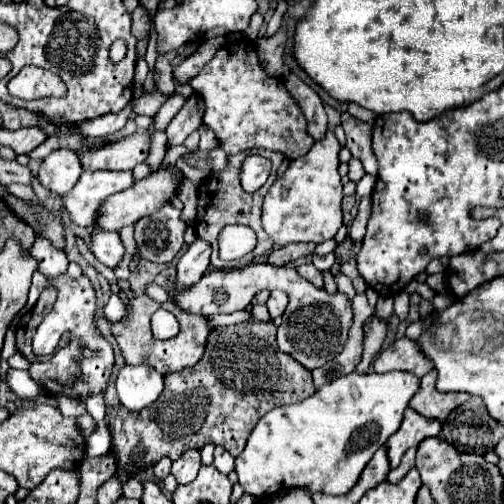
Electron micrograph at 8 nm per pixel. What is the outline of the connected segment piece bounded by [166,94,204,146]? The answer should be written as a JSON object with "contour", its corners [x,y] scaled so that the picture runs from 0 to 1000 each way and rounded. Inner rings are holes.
{"contour":[[[381,187],[381,194],[369,198],[369,206],[361,210],[361,218],[345,230],[345,238],[333,246],[329,254],[329,270],[337,278],[341,266],[341,282],[333,282],[337,290],[357,290],[365,286],[365,278],[401,250],[401,194],[393,187]]]}

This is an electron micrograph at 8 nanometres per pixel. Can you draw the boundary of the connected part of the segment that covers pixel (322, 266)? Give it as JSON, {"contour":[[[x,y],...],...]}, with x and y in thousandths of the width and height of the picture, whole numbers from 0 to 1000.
{"contour":[[[655,500],[655,504],[647,504],[647,508],[623,508],[619,512],[619,524],[631,532],[631,536],[655,536],[659,532],[659,524],[667,520],[667,504],[663,500]]]}

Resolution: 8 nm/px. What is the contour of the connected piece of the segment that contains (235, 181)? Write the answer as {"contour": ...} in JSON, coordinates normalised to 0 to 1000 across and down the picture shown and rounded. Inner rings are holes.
{"contour":[[[496,298],[496,302],[476,302],[472,310],[456,310],[456,313],[452,313],[452,317],[456,317],[452,337],[437,341],[437,345],[413,349],[409,361],[401,365],[401,373],[393,377],[393,425],[389,425],[385,448],[389,448],[389,464],[393,464],[393,468],[401,468],[405,476],[417,476],[417,484],[429,488],[429,504],[421,508],[421,528],[425,528],[425,532],[488,528],[488,520],[440,520],[437,508],[433,508],[433,468],[437,468],[440,452],[452,448],[452,444],[488,444],[488,448],[496,448],[496,452],[508,460],[512,484],[508,484],[508,496],[504,496],[504,512],[512,512],[512,508],[532,508],[532,504],[540,500],[540,488],[544,488],[544,484],[540,484],[540,476],[528,468],[528,460],[520,456],[516,425],[520,425],[524,381],[532,381],[532,373],[540,369],[540,361],[550,355],[550,337],[569,312],[558,302],[534,300],[534,308],[528,306],[532,306],[532,298],[520,298],[520,302]],[[500,306],[516,306],[516,310],[524,310],[524,313],[538,321],[536,353],[532,353],[524,369],[508,377],[508,381],[484,381],[484,377],[480,377],[480,365],[476,365],[476,333],[480,333],[480,321],[484,321],[492,310],[500,310]]]}

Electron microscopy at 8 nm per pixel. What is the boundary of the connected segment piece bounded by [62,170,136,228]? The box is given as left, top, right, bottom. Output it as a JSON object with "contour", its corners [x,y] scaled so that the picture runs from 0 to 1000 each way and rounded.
{"contour":[[[175,337],[159,349],[147,381],[123,389],[127,413],[143,425],[143,440],[155,448],[183,452],[198,429],[198,405],[266,365],[262,341],[214,341],[214,337]]]}

